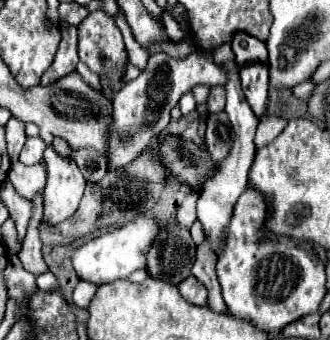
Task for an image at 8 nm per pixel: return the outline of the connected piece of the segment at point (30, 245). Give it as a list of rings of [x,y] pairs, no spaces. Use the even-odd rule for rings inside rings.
[[[43,194],[33,196],[33,214],[29,218],[29,226],[27,226],[27,236],[23,242],[23,248],[19,252],[19,260],[23,264],[23,268],[31,274],[43,274],[47,272],[47,264],[43,262],[43,250],[41,250],[41,238],[39,238],[39,224],[43,218]]]

